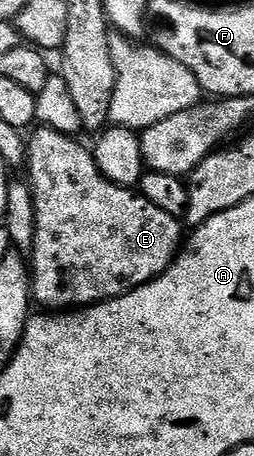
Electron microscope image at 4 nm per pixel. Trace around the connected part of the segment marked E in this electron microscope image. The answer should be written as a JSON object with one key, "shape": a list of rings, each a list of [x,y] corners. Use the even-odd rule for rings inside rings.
{"shape":[[[42,127],[36,128],[30,134],[27,143],[25,173],[28,173],[26,176],[29,178],[31,194],[35,200],[35,245],[29,254],[29,268],[31,270],[31,292],[36,306],[47,311],[67,311],[72,307],[98,305],[100,301],[111,301],[115,297],[125,295],[129,291],[149,283],[154,277],[159,277],[171,266],[175,254],[179,252],[181,242],[185,237],[185,232],[183,233],[184,226],[181,224],[180,218],[169,215],[169,211],[161,211],[161,207],[149,203],[149,199],[145,199],[134,188],[125,185],[114,185],[112,181],[105,179],[105,175],[101,175],[101,171],[97,167],[94,152],[88,146],[86,149],[79,142],[79,139],[65,135],[61,131],[53,131]]]}

